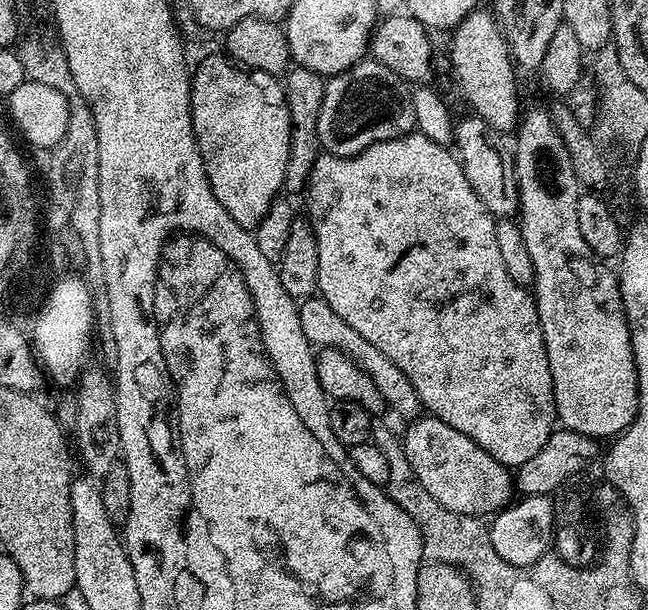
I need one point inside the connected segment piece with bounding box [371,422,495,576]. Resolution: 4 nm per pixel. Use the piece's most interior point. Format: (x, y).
(447, 537)

